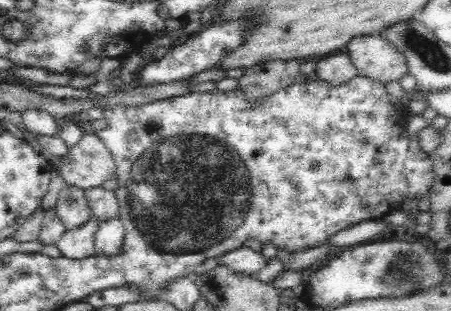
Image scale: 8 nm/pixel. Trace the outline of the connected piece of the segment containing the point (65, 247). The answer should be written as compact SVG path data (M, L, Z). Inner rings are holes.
M90 218L82 226L66 231L55 246L64 258L83 260L95 254L94 234L98 229L98 219Z

